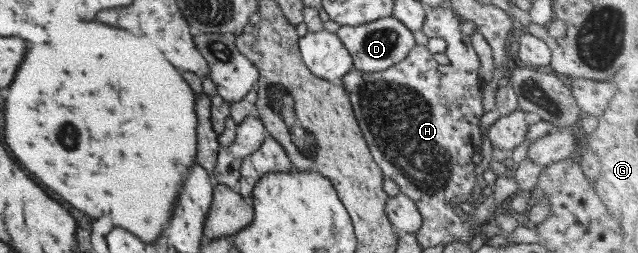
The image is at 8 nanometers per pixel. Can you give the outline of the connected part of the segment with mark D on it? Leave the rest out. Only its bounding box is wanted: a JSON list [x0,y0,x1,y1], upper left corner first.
[336,16,417,72]

